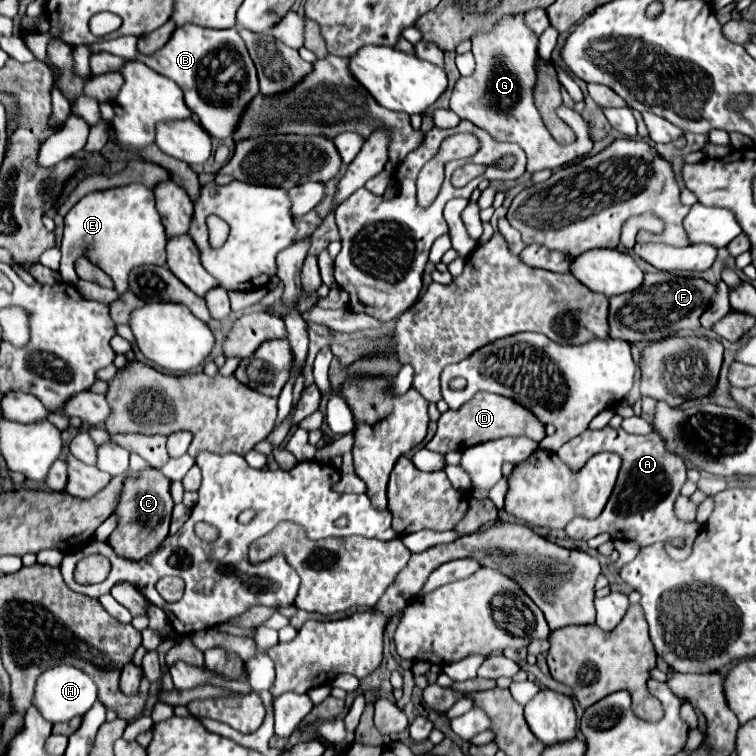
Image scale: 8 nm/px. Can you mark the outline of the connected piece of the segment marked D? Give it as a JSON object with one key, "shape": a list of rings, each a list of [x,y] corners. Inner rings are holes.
{"shape":[[[478,392],[460,410],[456,410],[456,412],[448,410],[440,416],[438,430],[436,430],[434,438],[426,444],[426,448],[432,452],[444,454],[450,450],[464,450],[464,448],[482,444],[486,440],[496,440],[496,438],[504,438],[504,436],[526,436],[526,438],[532,438],[534,442],[540,442],[546,434],[544,434],[544,426],[540,426],[536,416],[532,416],[528,410],[524,410],[510,398],[496,396],[490,392]]]}

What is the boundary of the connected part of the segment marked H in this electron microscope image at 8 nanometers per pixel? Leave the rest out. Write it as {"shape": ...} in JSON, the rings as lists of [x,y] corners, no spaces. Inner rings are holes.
{"shape":[[[58,664],[40,674],[34,692],[34,704],[48,722],[68,722],[74,716],[84,716],[98,700],[98,688],[88,674],[72,664]]]}

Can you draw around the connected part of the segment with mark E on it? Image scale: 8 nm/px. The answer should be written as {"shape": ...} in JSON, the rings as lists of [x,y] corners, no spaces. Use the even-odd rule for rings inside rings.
{"shape":[[[128,184],[102,192],[92,192],[76,202],[64,218],[62,236],[62,264],[60,276],[64,282],[72,282],[72,268],[80,256],[86,256],[92,264],[100,266],[112,280],[114,288],[122,294],[128,290],[128,274],[136,266],[166,264],[166,234],[156,210],[154,192],[144,184]]]}

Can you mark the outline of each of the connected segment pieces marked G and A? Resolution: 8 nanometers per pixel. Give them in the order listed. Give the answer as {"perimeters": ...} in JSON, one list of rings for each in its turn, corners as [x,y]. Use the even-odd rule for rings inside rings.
{"perimeters":[[[[524,12],[502,16],[492,30],[476,32],[472,40],[472,54],[476,58],[476,70],[472,76],[460,78],[452,90],[450,110],[462,120],[470,120],[478,128],[486,130],[494,142],[514,142],[526,156],[526,172],[554,170],[576,158],[584,158],[592,150],[592,140],[584,118],[562,104],[556,114],[564,124],[572,128],[576,140],[570,144],[558,144],[542,122],[542,116],[534,104],[534,88],[538,84],[538,40],[540,36],[532,32],[524,20]]],[[[602,428],[602,430],[586,430],[584,434],[568,440],[562,448],[556,450],[556,456],[568,464],[572,472],[578,472],[588,458],[592,458],[596,452],[616,452],[622,456],[622,468],[618,484],[612,492],[612,500],[608,500],[606,508],[598,518],[582,518],[576,516],[568,526],[564,528],[566,536],[574,540],[588,540],[596,534],[608,532],[612,540],[634,540],[640,546],[650,546],[654,542],[664,542],[666,552],[672,558],[686,558],[688,550],[698,534],[696,524],[680,522],[674,516],[674,502],[680,496],[680,488],[686,482],[686,464],[682,458],[676,458],[674,454],[668,454],[664,450],[664,442],[660,442],[660,436],[656,432],[634,436],[624,432],[622,428]],[[674,538],[684,540],[682,548],[672,546],[670,542]]]]}

